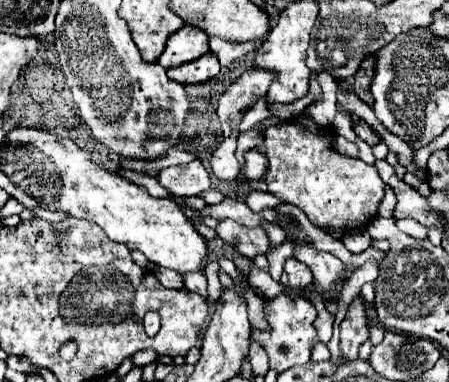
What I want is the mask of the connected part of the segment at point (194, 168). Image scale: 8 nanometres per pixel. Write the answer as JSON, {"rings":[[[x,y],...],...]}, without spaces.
{"rings":[[[198,159],[190,161],[188,165],[166,167],[160,171],[158,177],[160,183],[178,197],[196,197],[200,195],[200,191],[212,187],[210,173]]]}

